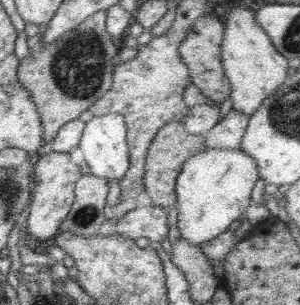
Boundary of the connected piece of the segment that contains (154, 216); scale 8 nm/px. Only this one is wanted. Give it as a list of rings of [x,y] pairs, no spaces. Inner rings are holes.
[[[155,205],[137,207],[124,214],[118,221],[107,219],[95,235],[105,236],[121,232],[126,238],[148,238],[150,241],[162,242],[169,232],[167,209]]]

